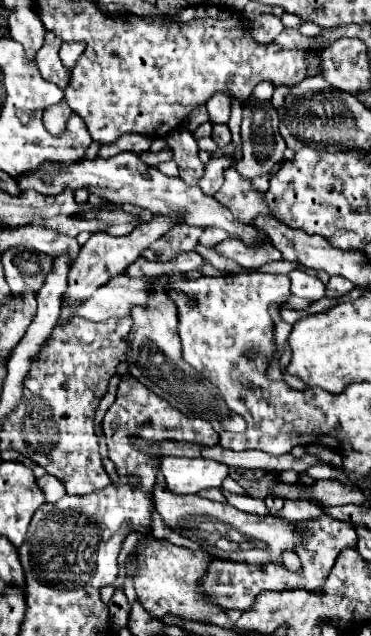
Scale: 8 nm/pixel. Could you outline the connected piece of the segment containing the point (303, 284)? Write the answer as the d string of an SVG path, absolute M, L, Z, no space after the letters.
M293 269L289 273L289 279L291 279L291 293L297 295L297 297L317 301L317 299L321 299L325 295L325 285L317 277L307 275L301 269Z

